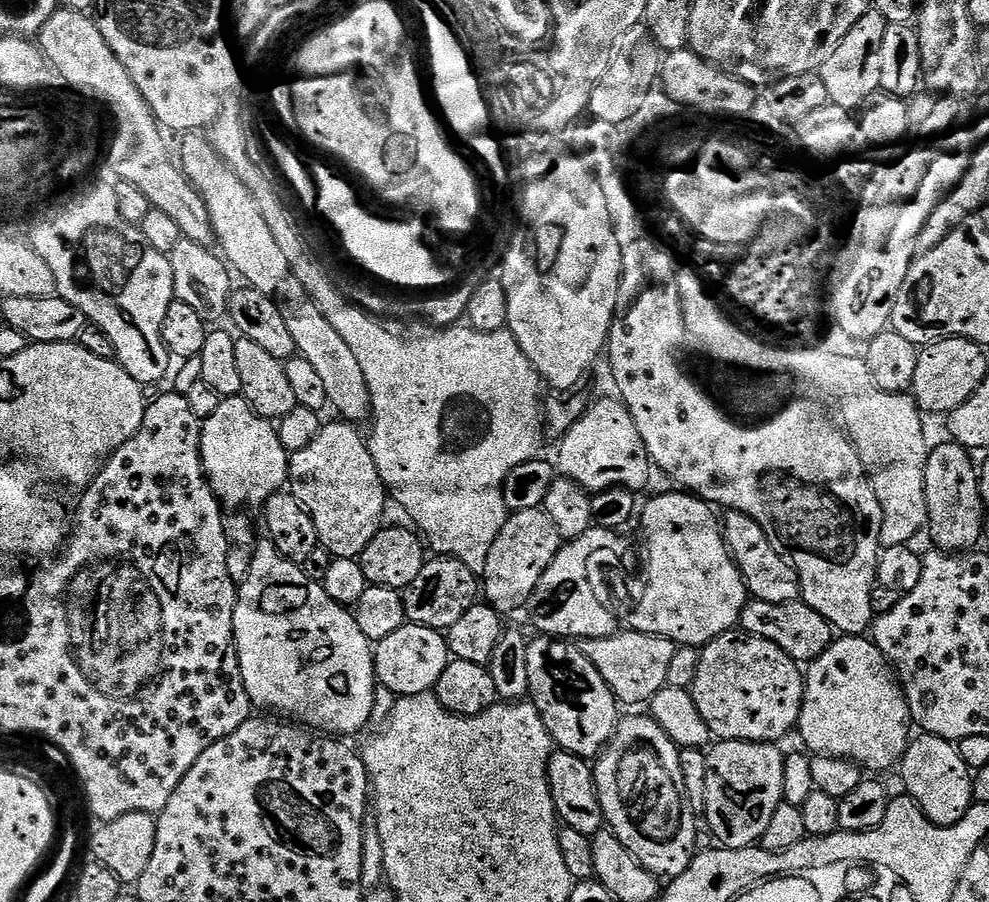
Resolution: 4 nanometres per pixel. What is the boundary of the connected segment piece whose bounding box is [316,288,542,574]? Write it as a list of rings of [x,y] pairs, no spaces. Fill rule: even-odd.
[[[324,288],[324,292],[316,292],[320,296],[320,304],[324,304],[324,312],[332,316],[330,326],[336,324],[340,328],[338,334],[347,337],[347,343],[355,349],[356,356],[359,356],[360,364],[363,365],[362,374],[366,378],[366,386],[370,390],[372,399],[372,414],[370,425],[372,424],[372,436],[367,437],[368,449],[374,458],[374,466],[378,470],[381,482],[384,483],[387,495],[396,499],[396,504],[413,520],[415,531],[426,541],[429,549],[433,548],[436,556],[449,556],[466,566],[474,573],[483,573],[484,567],[488,565],[490,558],[490,546],[494,546],[494,538],[502,534],[502,526],[506,526],[509,518],[508,507],[504,501],[504,483],[514,470],[514,466],[522,466],[528,460],[537,455],[536,447],[540,444],[540,428],[542,432],[542,399],[540,400],[540,388],[542,381],[540,375],[536,373],[536,368],[522,354],[518,342],[511,332],[480,332],[471,326],[445,327],[437,331],[437,336],[432,336],[429,340],[413,339],[408,346],[402,346],[393,339],[393,335],[385,335],[376,325],[368,323],[368,320],[360,316],[357,311],[346,308],[344,304],[336,304],[336,296]]]

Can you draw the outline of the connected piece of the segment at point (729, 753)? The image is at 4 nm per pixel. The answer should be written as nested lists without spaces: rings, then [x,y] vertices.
[[[722,740],[711,745],[707,753],[706,798],[703,815],[708,816],[708,824],[717,836],[719,843],[726,848],[753,847],[766,834],[774,810],[784,803],[782,794],[782,770],[784,769],[783,751],[779,752],[775,743],[755,744],[749,740]]]

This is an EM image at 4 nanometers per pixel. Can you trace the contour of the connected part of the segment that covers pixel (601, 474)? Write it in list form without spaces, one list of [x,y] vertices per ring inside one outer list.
[[[619,398],[600,400],[593,408],[591,405],[571,430],[564,433],[559,444],[560,453],[554,459],[559,475],[589,494],[609,492],[611,488],[627,488],[640,494],[648,484],[648,451],[628,407]]]

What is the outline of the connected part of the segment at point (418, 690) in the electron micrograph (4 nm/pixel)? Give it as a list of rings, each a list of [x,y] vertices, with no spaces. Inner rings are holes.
[[[404,623],[387,638],[375,641],[376,679],[398,698],[432,692],[450,659],[448,637],[439,628]]]

